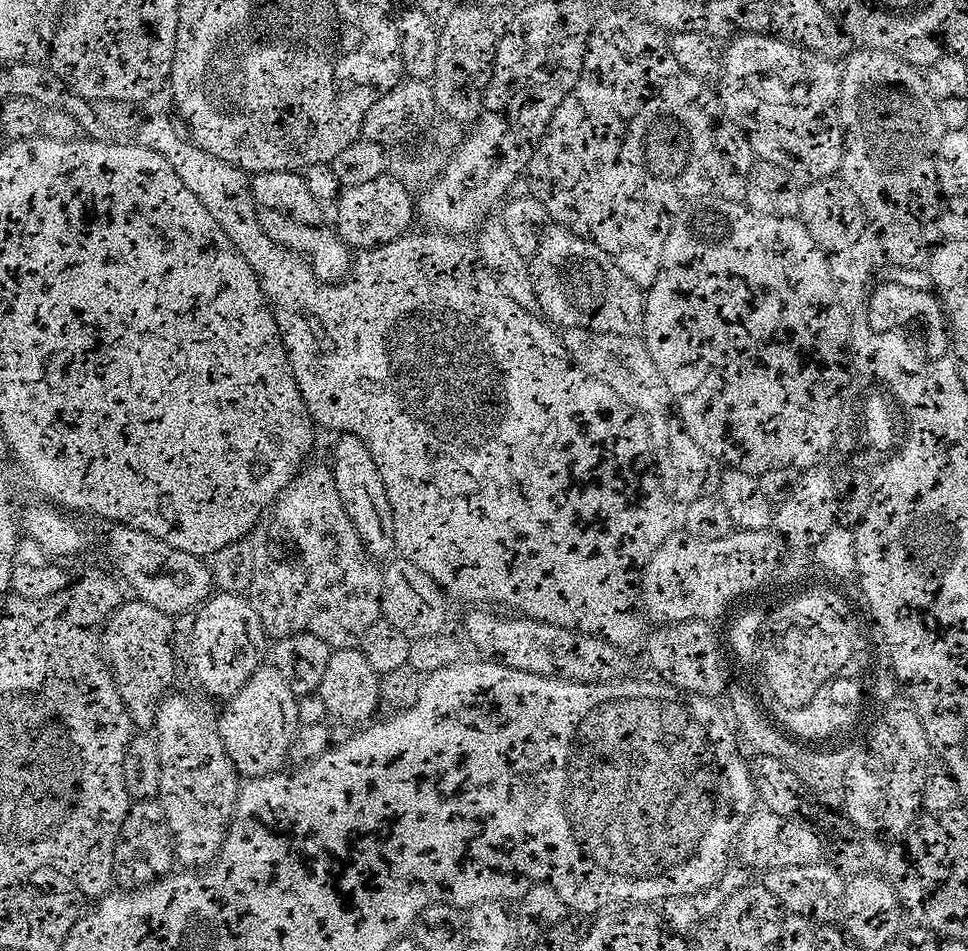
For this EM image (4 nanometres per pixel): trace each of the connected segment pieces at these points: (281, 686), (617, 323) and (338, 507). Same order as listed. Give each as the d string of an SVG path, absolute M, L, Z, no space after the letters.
M265 662L246 678L246 686L238 690L238 694L227 697L224 709L220 712L220 720L215 721L218 734L222 738L222 746L226 746L226 754L230 754L230 762L234 762L236 771L241 777L270 776L281 771L280 767L288 764L290 742L294 742L296 732L300 728L298 722L298 697L290 690L290 685L282 679L282 674L271 662Z
M549 223L536 252L530 257L528 269L545 321L560 324L561 329L585 328L627 336L643 333L645 293L630 282L630 278L614 266L614 258L592 240L566 230L561 224Z
M327 463L311 464L300 469L299 474L281 492L280 497L276 499L271 508L261 516L260 523L251 533L250 539L254 546L254 579L250 581L250 590L246 599L252 603L254 614L258 614L258 618L262 622L265 637L271 638L273 641L286 638L290 634L305 632L314 634L314 638L322 638L322 642L329 644L333 650L355 648L366 634L366 630L370 630L370 626L374 626L374 622L381 619L382 568L366 550L362 538L358 538L358 530L354 526L354 522L350 522L350 514L346 514L346 506L342 506L342 498L338 498L338 486L334 486L331 467Z

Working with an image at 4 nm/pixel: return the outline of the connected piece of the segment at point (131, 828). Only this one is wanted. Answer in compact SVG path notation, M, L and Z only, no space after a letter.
M159 799L135 801L129 807L122 822L122 830L118 830L118 838L114 842L112 874L115 883L125 884L123 887L128 890L141 888L144 884L150 884L168 875L173 868L174 853L170 822L166 822L166 814Z

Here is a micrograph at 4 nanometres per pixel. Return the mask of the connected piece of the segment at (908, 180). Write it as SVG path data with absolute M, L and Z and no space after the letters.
M856 46L843 57L842 63L844 63L844 68L842 64L839 69L840 103L838 105L838 123L841 132L844 133L844 153L842 154L838 178L843 184L850 186L850 190L854 190L854 198L858 198L869 224L876 232L876 237L882 242L885 261L898 268L915 268L923 265L928 257L932 255L933 248L940 240L938 210L940 209L942 193L938 186L938 174L934 170L934 158L938 150L938 142L946 129L942 117L938 114L938 106L934 106L934 98L930 98L930 90L924 81L923 71L917 65L906 62L902 58L894 58L894 54L886 54L886 50Z

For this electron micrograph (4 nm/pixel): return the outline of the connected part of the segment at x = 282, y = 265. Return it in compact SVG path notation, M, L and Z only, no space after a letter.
M164 112L145 115L134 133L135 143L158 150L158 154L174 166L178 178L182 178L182 183L194 193L194 198L206 206L214 222L222 226L222 234L234 242L234 250L250 262L250 270L254 270L262 286L262 294L274 314L274 322L278 322L282 342L288 351L288 361L294 370L294 382L298 382L302 402L306 402L313 425L320 427L321 424L335 434L362 438L370 454L374 454L378 474L382 474L382 482L386 486L386 498L390 498L395 551L403 559L414 562L414 566L426 570L426 574L430 574L430 578L434 578L434 582L438 582L449 597L473 600L471 603L476 606L505 604L513 608L513 613L529 616L531 620L550 622L554 626L591 636L600 635L606 642L623 649L627 649L628 644L634 643L640 635L643 637L645 632L640 621L641 613L632 609L638 604L640 573L646 562L650 562L654 550L658 550L658 546L662 546L664 539L674 530L674 505L666 498L660 479L650 467L652 440L648 436L647 419L634 411L621 396L614 394L606 382L598 382L598 378L588 376L577 368L566 354L563 339L557 333L555 336L551 332L553 329L537 313L522 310L518 302L502 294L502 286L498 286L489 272L480 267L469 245L467 248L463 239L451 234L435 230L424 230L421 236L405 234L389 244L361 251L351 265L351 274L340 283L319 283L312 272L311 263L304 256L272 241L260 228L249 173L230 166L230 162L222 162L222 158L214 158L214 154L206 154L206 150L189 142L182 135L177 121L169 116Z

